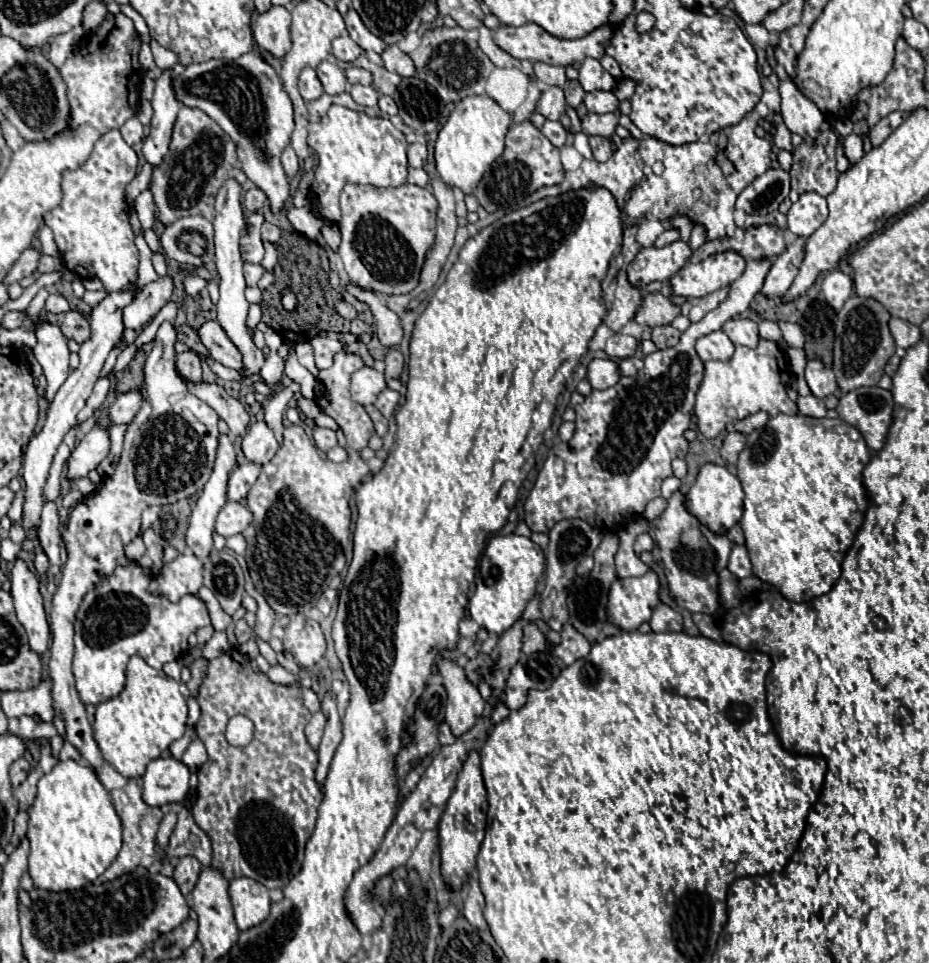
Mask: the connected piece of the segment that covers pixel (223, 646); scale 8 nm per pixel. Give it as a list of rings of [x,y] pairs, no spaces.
[[[214,632],[214,636],[206,642],[206,646],[202,648],[202,656],[204,658],[218,658],[222,652],[228,652],[228,640],[226,640],[226,632]]]

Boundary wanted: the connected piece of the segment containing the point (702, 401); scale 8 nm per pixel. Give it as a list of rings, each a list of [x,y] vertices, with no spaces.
[[[760,340],[756,348],[736,346],[736,352],[728,362],[710,360],[704,368],[704,380],[696,394],[694,414],[698,418],[696,426],[700,434],[706,438],[716,438],[726,430],[728,422],[734,424],[758,410],[764,410],[770,416],[798,414],[796,402],[792,402],[787,394],[789,372],[784,352],[770,340]]]

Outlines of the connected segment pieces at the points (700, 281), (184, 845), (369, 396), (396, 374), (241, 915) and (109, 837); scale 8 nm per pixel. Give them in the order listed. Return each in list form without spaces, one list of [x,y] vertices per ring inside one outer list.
[[[720,252],[698,264],[684,264],[680,272],[672,276],[672,288],[676,296],[702,298],[718,288],[730,286],[742,276],[744,268],[744,256],[738,256],[738,252]]]
[[[184,806],[178,812],[176,828],[170,836],[170,844],[166,848],[168,858],[182,858],[182,856],[196,856],[202,866],[212,862],[212,842],[208,834],[194,822],[192,812]]]
[[[360,368],[352,374],[352,386],[350,386],[350,394],[352,394],[352,400],[362,404],[362,406],[368,406],[368,404],[374,404],[378,394],[386,388],[386,380],[384,380],[384,374],[376,372],[374,368]]]
[[[392,348],[386,354],[384,360],[386,360],[386,370],[384,370],[386,378],[400,378],[402,368],[404,368],[404,356],[402,356],[402,352],[396,350],[396,348]]]
[[[234,878],[230,882],[230,898],[234,906],[236,924],[240,930],[248,930],[270,914],[268,888],[250,878]]]
[[[74,760],[58,762],[50,774],[44,774],[38,782],[38,794],[30,810],[28,820],[28,840],[30,840],[30,876],[36,888],[48,892],[72,892],[94,882],[118,856],[122,846],[122,824],[112,806],[108,790],[102,786],[98,776],[90,766],[82,766]]]

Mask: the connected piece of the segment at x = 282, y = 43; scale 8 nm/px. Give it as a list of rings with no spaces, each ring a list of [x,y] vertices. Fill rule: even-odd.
[[[270,6],[264,14],[258,14],[256,16],[256,24],[254,24],[254,38],[256,42],[268,50],[272,56],[276,58],[282,58],[288,50],[290,50],[290,12],[284,8],[284,6]]]

